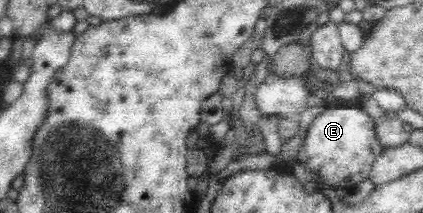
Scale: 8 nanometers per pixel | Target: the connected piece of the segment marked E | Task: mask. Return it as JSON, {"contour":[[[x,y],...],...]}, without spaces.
{"contour":[[[324,106],[306,130],[302,130],[302,140],[295,162],[304,164],[318,180],[333,189],[351,191],[359,182],[369,178],[376,159],[382,154],[383,146],[375,133],[375,120],[357,106]]]}

